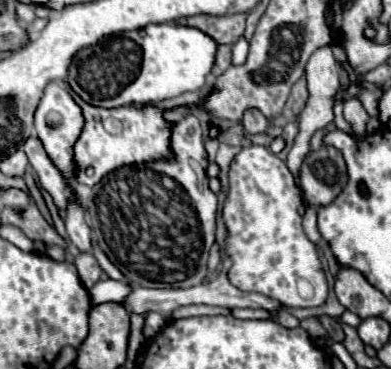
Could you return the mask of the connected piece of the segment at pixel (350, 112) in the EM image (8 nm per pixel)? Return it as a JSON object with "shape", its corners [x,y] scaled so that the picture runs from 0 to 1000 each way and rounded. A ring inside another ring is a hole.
{"shape":[[[900,260],[895,271],[880,276],[880,320],[900,341],[900,369],[931,369],[936,363],[936,331],[946,314],[936,309],[916,260]]]}

